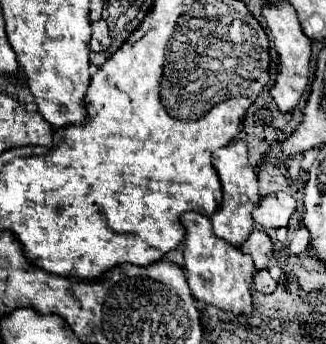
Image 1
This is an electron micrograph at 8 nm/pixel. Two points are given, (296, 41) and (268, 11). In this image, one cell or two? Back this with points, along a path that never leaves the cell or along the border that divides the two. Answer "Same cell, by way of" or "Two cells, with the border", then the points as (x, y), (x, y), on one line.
Same cell, by way of (287, 34)

